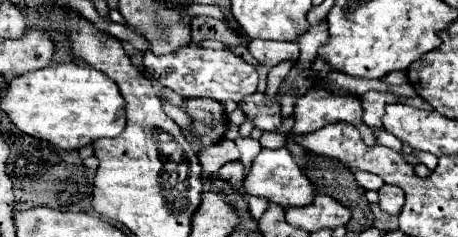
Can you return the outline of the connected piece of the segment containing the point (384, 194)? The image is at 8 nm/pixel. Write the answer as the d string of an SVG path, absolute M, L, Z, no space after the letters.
M382 185L378 193L380 193L380 207L390 215L398 215L404 205L404 191L396 185Z

